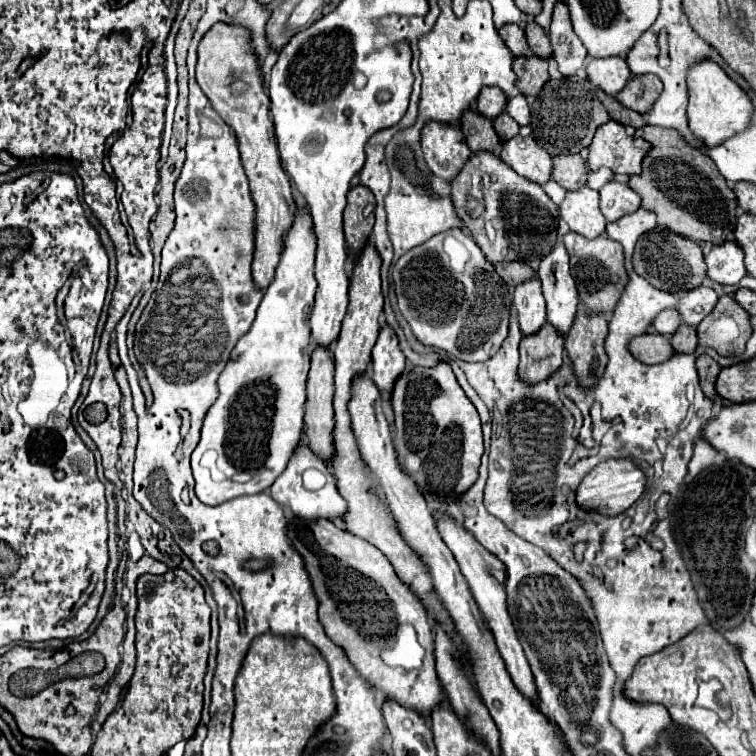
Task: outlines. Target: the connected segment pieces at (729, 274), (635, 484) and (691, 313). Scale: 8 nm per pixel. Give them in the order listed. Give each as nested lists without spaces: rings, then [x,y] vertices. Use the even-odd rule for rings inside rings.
[[[725,240],[725,244],[717,244],[705,256],[707,276],[717,284],[737,284],[745,274],[743,252],[735,240]]]
[[[607,460],[597,464],[589,476],[579,484],[577,488],[577,504],[585,510],[599,510],[601,514],[615,516],[619,512],[625,512],[643,492],[645,476],[643,472],[631,462],[631,460]]]
[[[697,286],[679,300],[677,310],[681,312],[687,324],[697,326],[707,314],[711,314],[717,300],[719,300],[719,294],[711,286]]]

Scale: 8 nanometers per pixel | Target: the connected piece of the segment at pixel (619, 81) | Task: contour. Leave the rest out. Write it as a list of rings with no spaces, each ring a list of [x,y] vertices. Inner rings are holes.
[[[621,56],[591,60],[591,64],[587,66],[587,74],[595,88],[601,88],[611,96],[621,92],[631,78],[629,66]]]

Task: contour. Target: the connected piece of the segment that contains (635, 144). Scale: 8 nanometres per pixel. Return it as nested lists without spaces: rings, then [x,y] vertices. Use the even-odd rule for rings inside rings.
[[[607,122],[597,128],[595,138],[589,146],[587,166],[599,170],[601,166],[611,168],[615,174],[639,174],[641,160],[647,154],[649,144],[627,134],[627,128],[619,122]]]

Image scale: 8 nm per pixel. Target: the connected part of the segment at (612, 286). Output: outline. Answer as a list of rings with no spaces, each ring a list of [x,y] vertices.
[[[567,232],[563,236],[563,244],[571,258],[571,276],[575,278],[581,304],[587,308],[589,314],[603,314],[603,316],[611,314],[629,278],[625,272],[625,258],[621,244],[607,236],[587,240],[575,232]]]

